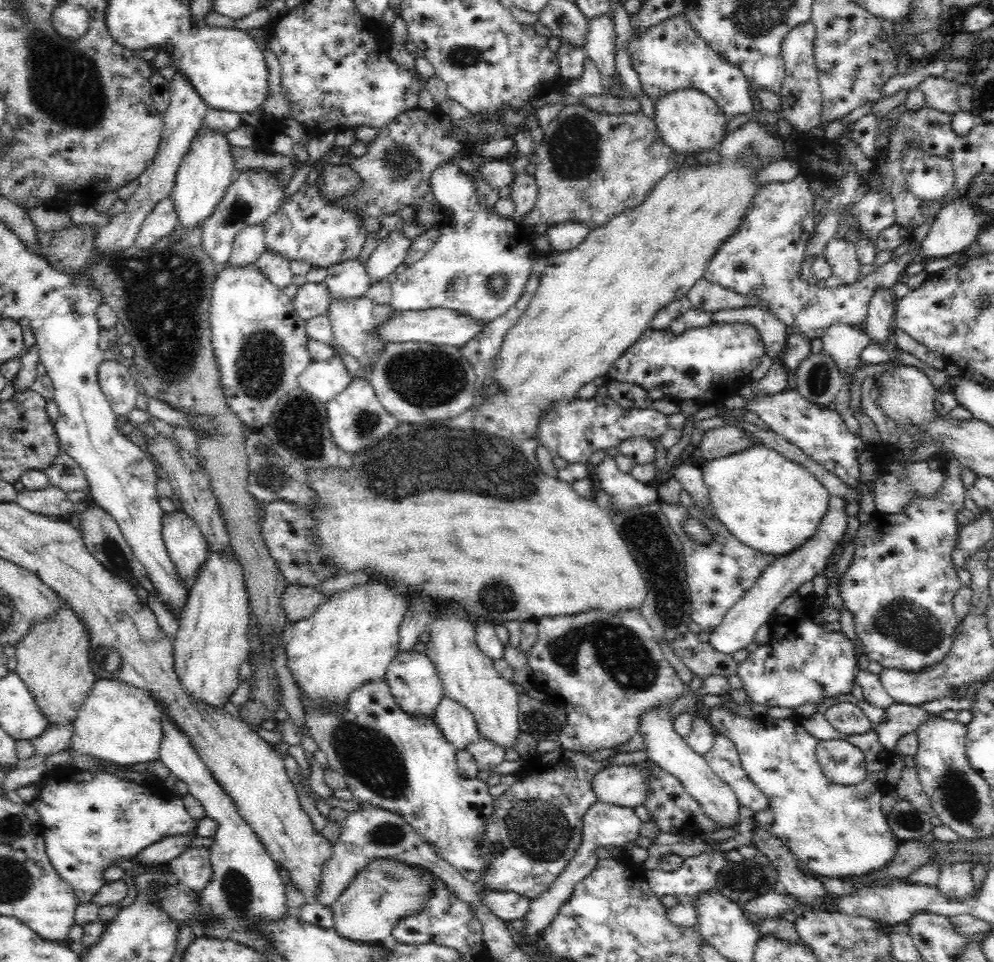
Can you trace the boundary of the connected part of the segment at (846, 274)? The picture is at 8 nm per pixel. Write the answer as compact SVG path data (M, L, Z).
M832 236L828 244L824 246L822 254L828 265L832 267L832 273L840 276L843 284L855 284L857 282L860 262L857 260L856 248L848 240Z

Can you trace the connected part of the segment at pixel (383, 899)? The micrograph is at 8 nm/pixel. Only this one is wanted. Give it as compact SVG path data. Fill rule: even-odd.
M392 858L374 859L360 870L333 902L333 929L351 942L376 943L390 939L390 930L400 918L422 910L432 893L430 870Z

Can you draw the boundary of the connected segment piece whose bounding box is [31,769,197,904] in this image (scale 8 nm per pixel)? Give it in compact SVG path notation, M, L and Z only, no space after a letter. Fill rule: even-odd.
M96 769L96 772L74 772L74 774L68 774L68 776L62 776L60 774L58 778L56 776L48 776L48 772L46 772L38 785L39 793L37 794L37 799L31 804L40 815L40 824L38 827L44 837L45 849L47 850L52 867L56 869L56 873L60 874L60 877L64 878L64 881L68 882L68 886L74 891L76 904L90 903L90 900L99 892L101 886L104 886L108 882L104 878L104 871L110 868L110 866L118 864L121 860L136 860L137 854L141 850L148 848L155 842L163 840L163 838L178 836L178 834L189 834L192 830L197 830L197 819L186 810L184 797L180 794L173 793L174 789L167 788L166 786L156 788L153 791L153 789L148 788L148 785L138 785L133 781L125 781L114 773L98 769Z

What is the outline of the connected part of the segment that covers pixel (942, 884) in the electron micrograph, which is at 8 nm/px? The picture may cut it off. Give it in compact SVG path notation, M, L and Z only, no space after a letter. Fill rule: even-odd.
M961 860L948 862L940 868L936 885L942 894L947 896L948 900L962 900L972 892L973 884L972 873L973 862L970 860Z

